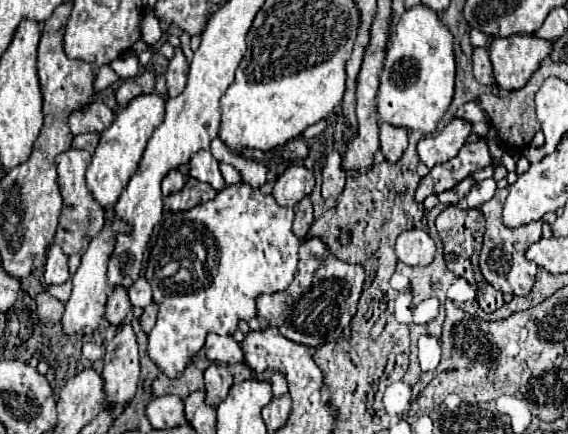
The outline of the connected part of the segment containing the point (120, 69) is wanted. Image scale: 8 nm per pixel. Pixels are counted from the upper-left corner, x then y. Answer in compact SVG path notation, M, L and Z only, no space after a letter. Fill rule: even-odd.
M130 49L128 53L122 53L116 61L112 61L110 67L116 71L120 79L128 79L128 77L136 77L140 69L140 61L138 61L138 55Z

